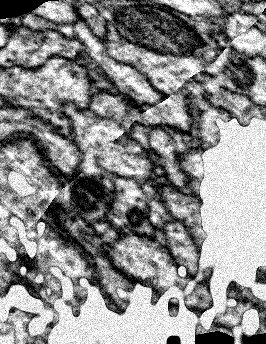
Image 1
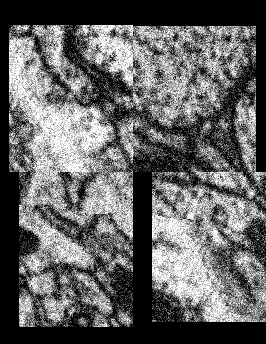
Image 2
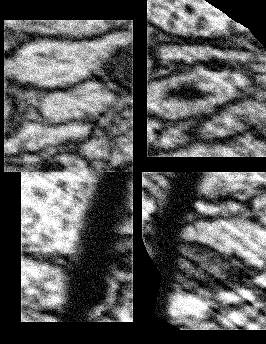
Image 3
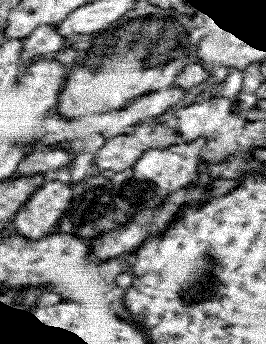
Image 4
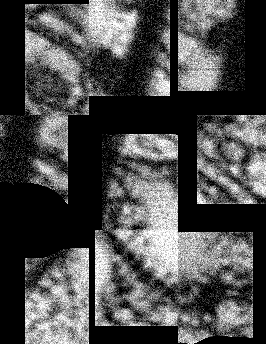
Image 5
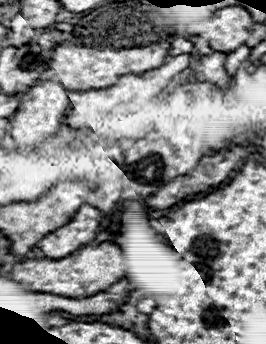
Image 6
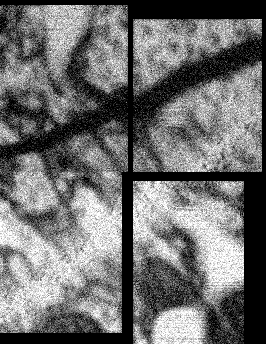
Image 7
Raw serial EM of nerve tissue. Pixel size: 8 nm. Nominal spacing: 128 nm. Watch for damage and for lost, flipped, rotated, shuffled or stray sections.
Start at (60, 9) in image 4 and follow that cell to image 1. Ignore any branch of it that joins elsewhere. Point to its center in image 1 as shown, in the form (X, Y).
(250, 41)

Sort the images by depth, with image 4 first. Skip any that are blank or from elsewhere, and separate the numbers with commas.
4, 6, 1, 3, 7, 2, 5

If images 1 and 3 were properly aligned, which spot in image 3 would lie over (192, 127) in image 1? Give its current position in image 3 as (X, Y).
(33, 98)

